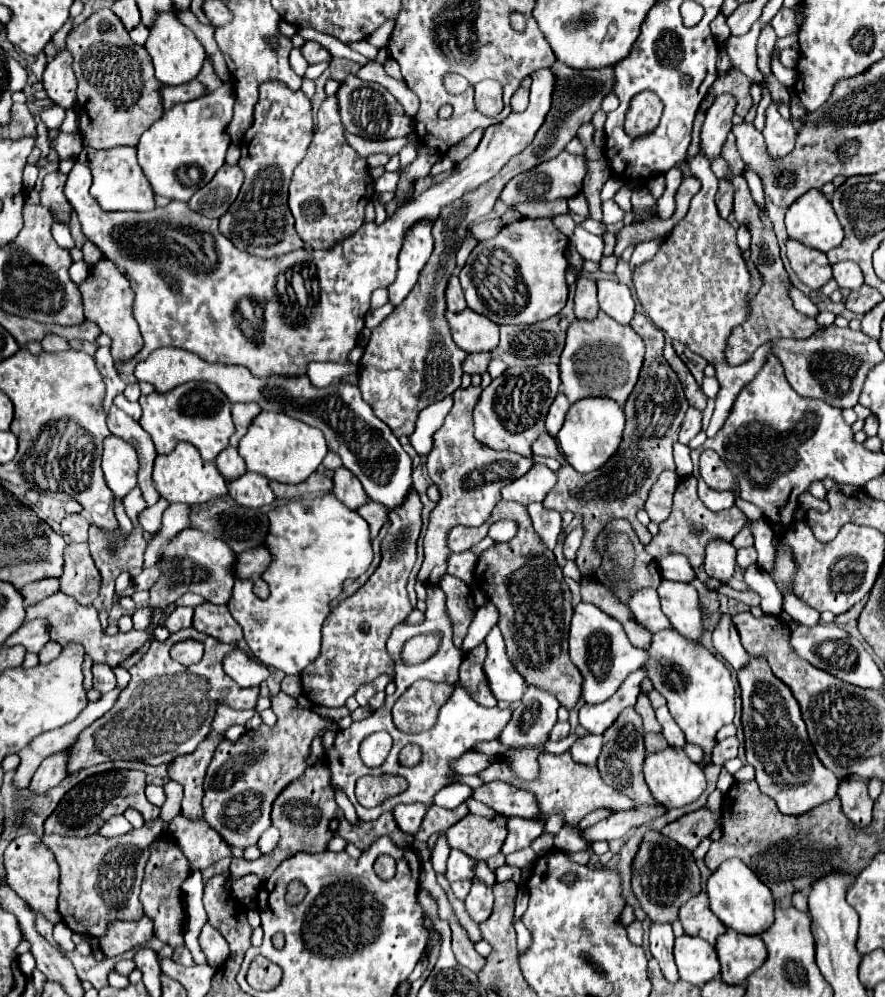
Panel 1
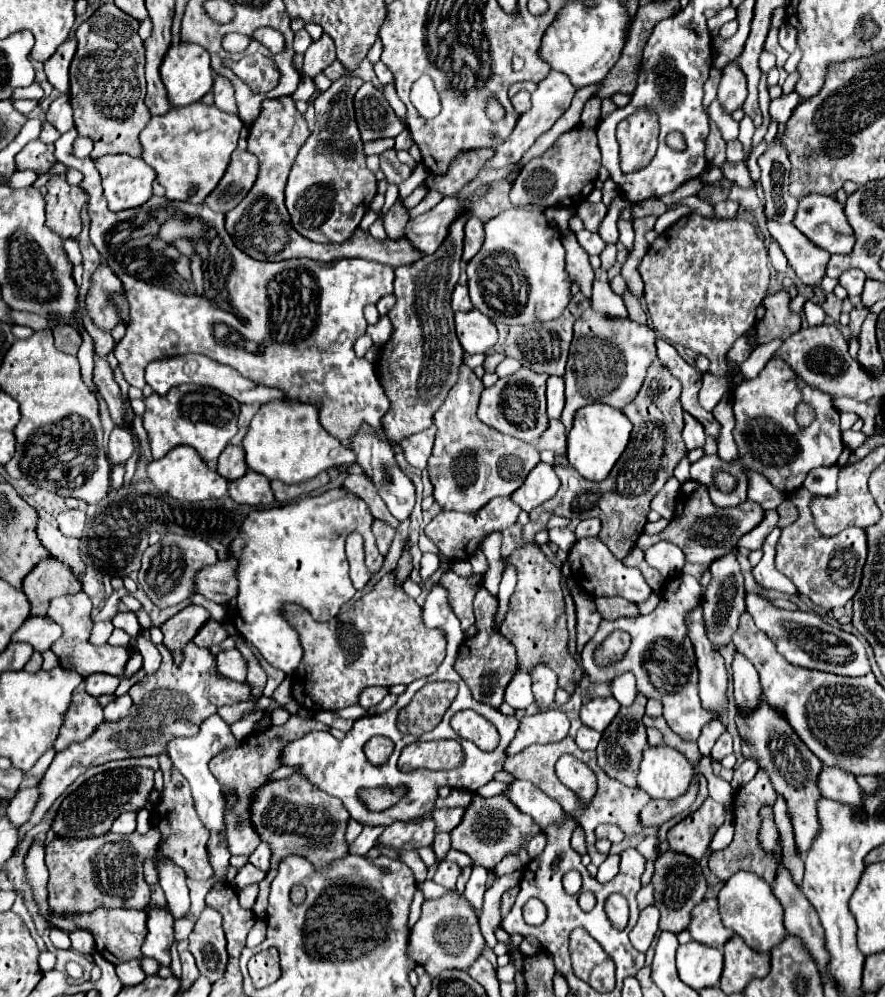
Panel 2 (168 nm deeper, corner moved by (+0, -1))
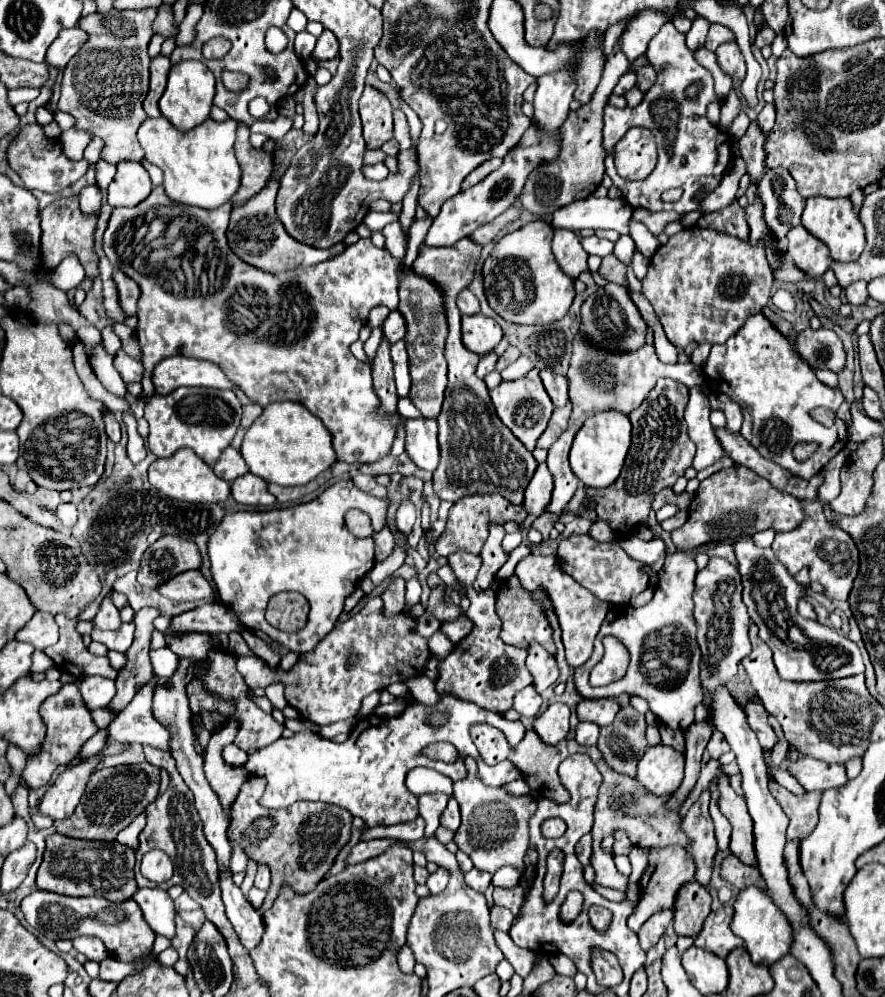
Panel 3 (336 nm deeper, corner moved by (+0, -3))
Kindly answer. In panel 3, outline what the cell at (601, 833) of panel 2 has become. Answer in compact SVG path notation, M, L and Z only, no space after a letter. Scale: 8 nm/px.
M617 830L613 834L615 842L613 844L613 853L615 855L628 855L632 847L632 843L627 834L621 830Z

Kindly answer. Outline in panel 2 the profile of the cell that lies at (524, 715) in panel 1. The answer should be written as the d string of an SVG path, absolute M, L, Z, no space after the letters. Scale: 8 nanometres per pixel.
M535 665L535 669L529 673L533 677L533 693L535 703L541 707L549 707L555 701L555 689L557 689L557 675L547 665Z

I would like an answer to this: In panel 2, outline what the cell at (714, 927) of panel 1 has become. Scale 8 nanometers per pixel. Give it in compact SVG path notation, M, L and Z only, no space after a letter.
M705 899L693 909L693 919L687 929L691 937L709 947L723 947L733 933L721 923L715 899Z

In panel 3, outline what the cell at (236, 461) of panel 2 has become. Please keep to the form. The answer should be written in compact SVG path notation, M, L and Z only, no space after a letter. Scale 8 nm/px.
M227 447L223 451L223 455L219 457L219 461L215 463L213 471L215 471L217 477L223 477L225 481L233 481L233 479L245 475L249 471L249 467L247 467L245 459L241 457L241 453L237 449Z

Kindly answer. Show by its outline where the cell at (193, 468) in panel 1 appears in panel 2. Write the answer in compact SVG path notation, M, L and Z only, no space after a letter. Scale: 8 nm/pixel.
M189 445L175 447L169 455L165 455L159 461L149 461L147 475L161 493L175 497L177 501L203 501L211 497L223 497L229 485L229 481L223 479L217 471L213 471Z

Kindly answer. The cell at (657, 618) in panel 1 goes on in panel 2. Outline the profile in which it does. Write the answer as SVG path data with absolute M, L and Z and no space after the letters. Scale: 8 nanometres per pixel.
M597 537L577 539L569 551L569 563L571 575L577 579L577 583L595 597L625 597L627 601L639 603L651 595L651 587L645 583L641 571L623 565Z

